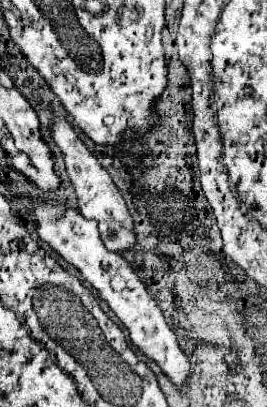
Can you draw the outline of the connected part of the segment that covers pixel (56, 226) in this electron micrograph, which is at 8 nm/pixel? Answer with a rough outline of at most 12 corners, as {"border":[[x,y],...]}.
{"border":[[30,200],[40,240],[98,290],[174,384],[190,374],[162,310],[94,220]]}

